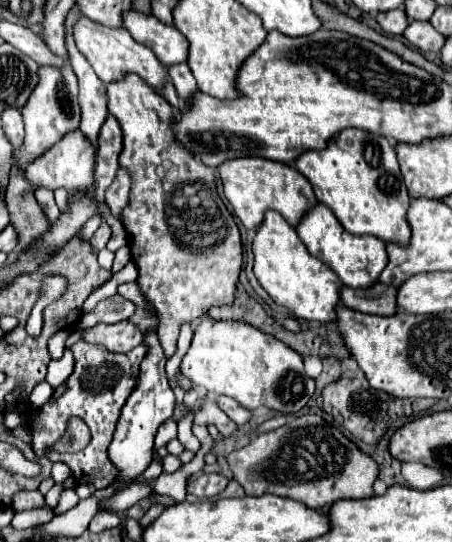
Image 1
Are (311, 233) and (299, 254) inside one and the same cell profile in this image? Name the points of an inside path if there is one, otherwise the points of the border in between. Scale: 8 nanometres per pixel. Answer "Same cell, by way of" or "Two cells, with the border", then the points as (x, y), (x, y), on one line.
Two cells, with the border (294, 226), (297, 235), (307, 246), (311, 255), (318, 257), (327, 267), (330, 267), (337, 274), (337, 277), (341, 279), (342, 286)

